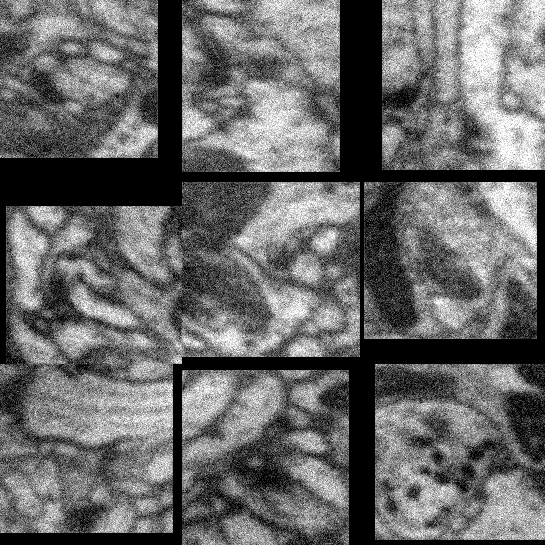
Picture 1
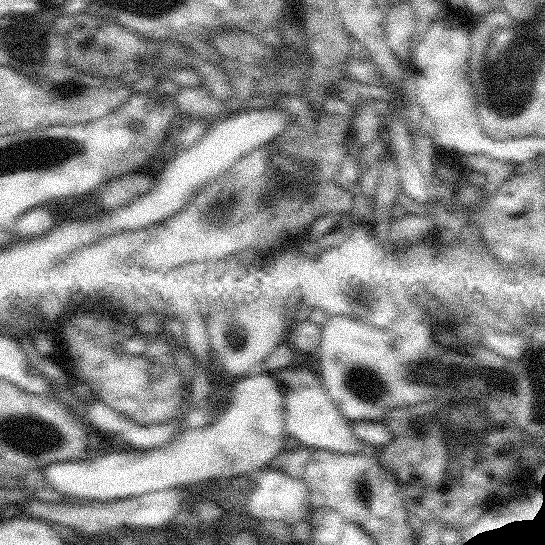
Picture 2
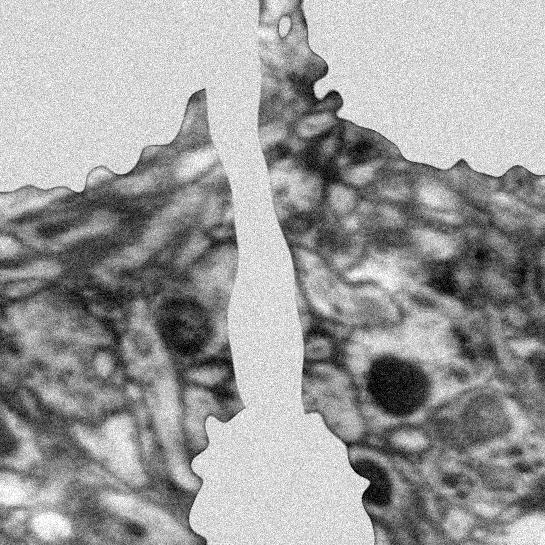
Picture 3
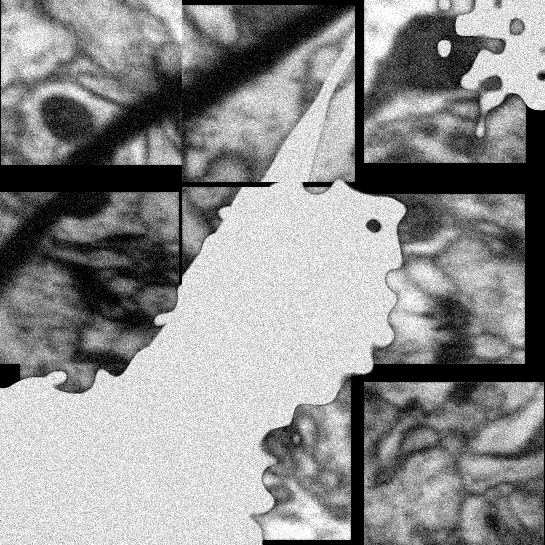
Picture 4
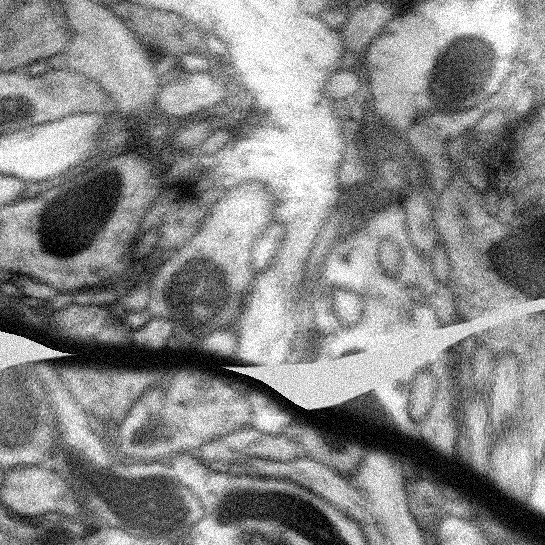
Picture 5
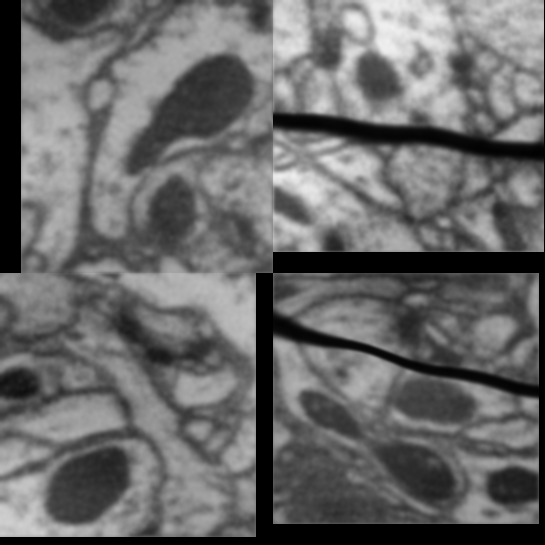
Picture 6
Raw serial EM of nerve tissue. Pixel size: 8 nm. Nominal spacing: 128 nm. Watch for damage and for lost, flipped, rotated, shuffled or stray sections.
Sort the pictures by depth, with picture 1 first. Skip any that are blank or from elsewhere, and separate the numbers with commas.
1, 2, 3, 5, 6, 4

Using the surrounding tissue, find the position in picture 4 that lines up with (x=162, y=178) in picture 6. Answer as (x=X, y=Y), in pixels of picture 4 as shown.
(x=388, y=144)

